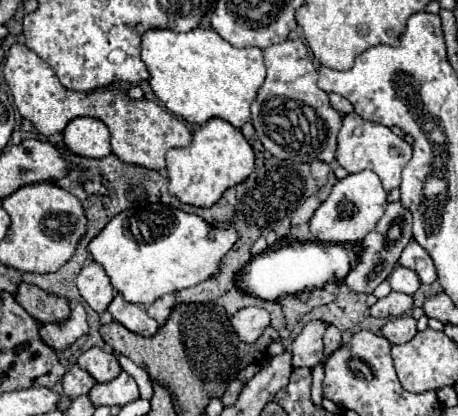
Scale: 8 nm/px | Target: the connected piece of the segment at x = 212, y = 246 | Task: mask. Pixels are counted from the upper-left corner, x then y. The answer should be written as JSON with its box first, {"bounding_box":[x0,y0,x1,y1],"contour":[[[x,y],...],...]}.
{"bounding_box":[88,204,236,304],"contour":[[[152,204],[146,208],[130,208],[116,214],[102,228],[102,232],[88,242],[88,252],[92,260],[104,268],[112,288],[120,292],[124,300],[132,304],[152,304],[156,298],[164,294],[196,286],[198,282],[214,276],[218,272],[220,258],[234,246],[234,242],[236,242],[236,232],[232,228],[218,230],[196,214],[188,214],[184,210],[164,204]]]}

